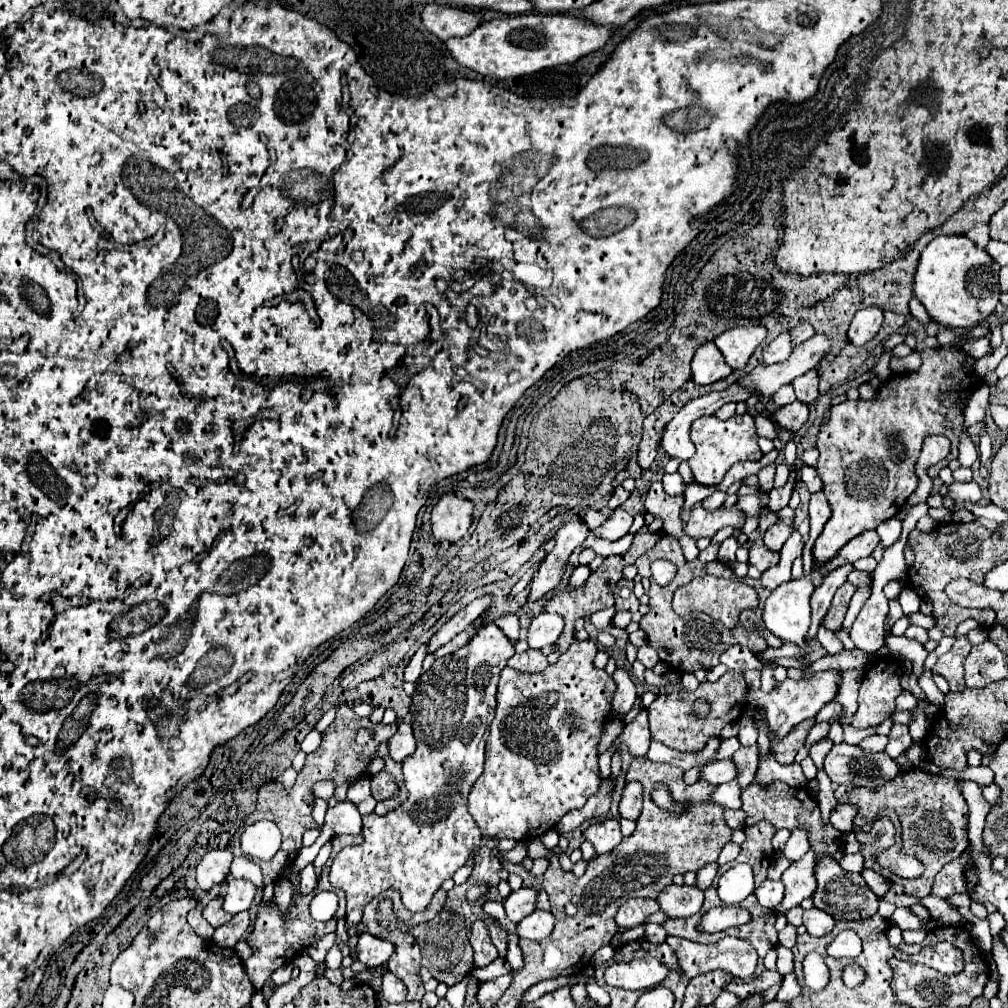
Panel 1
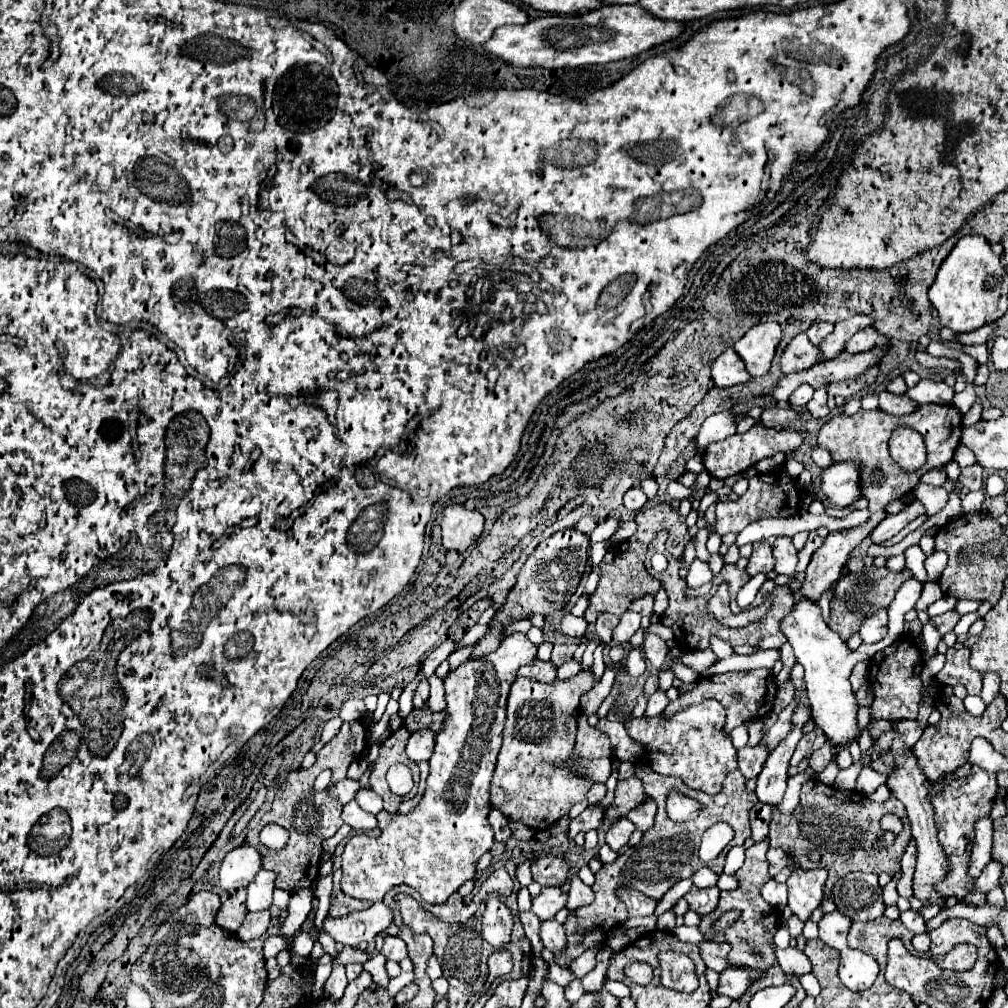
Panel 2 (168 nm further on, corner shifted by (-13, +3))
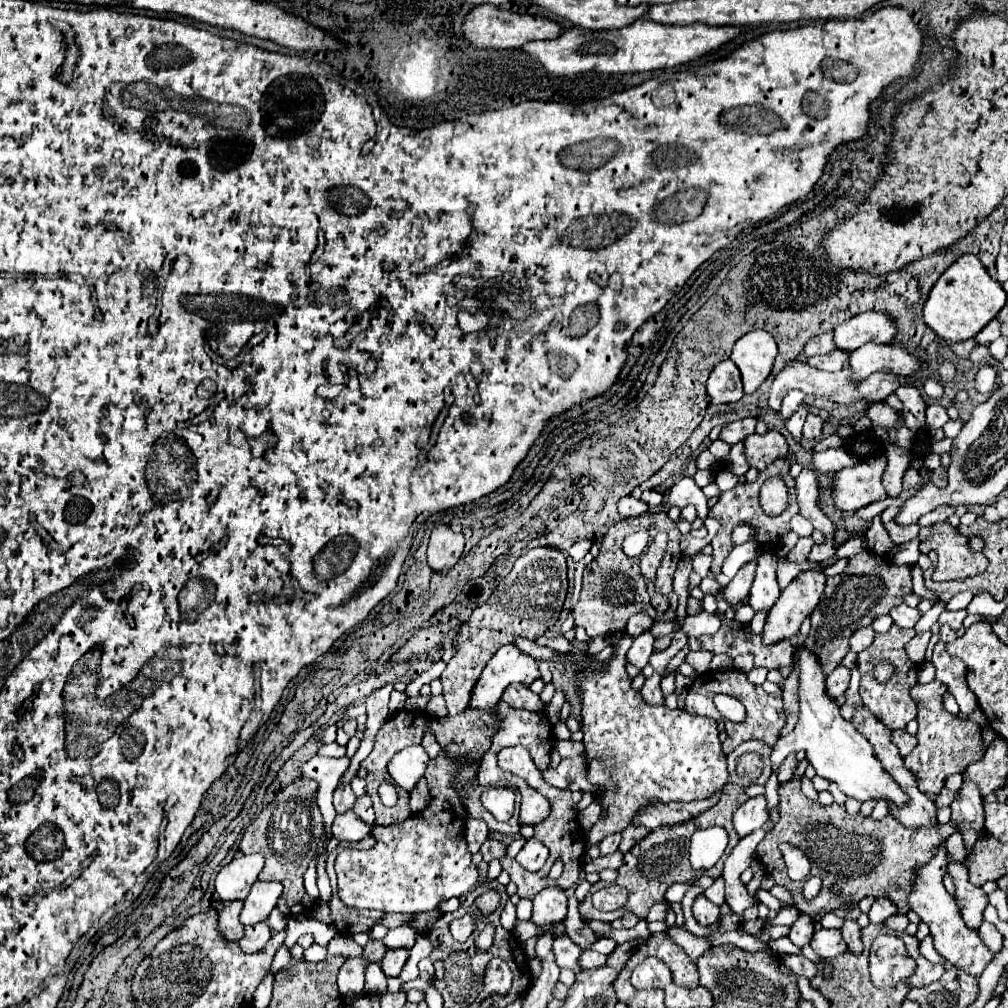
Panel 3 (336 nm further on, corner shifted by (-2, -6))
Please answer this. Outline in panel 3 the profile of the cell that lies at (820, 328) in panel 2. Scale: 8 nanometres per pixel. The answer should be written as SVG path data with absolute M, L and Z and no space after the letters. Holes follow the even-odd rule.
M822 333L814 339L810 339L804 347L804 355L806 357L814 357L814 355L824 355L824 353L830 353L834 347L834 341L832 341L832 333Z

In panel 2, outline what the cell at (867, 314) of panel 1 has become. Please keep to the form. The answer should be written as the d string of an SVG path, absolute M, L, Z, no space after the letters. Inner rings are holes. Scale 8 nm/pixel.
M875 328L861 330L861 332L857 332L853 338L849 338L845 342L845 352L851 352L851 354L865 352L865 350L871 350L877 342L879 342L879 334L877 334Z

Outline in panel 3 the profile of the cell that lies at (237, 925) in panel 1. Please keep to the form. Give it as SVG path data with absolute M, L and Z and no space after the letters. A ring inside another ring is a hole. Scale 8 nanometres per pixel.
M256 923L256 925L244 927L244 937L238 941L238 945L244 953L256 953L268 943L270 937L272 937L270 927L266 923Z

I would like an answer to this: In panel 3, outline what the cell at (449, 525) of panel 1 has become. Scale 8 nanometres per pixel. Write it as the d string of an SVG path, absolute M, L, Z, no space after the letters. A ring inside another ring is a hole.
M438 525L430 533L428 565L434 571L454 567L464 551L464 543L466 543L466 539L462 533L454 533L448 525Z

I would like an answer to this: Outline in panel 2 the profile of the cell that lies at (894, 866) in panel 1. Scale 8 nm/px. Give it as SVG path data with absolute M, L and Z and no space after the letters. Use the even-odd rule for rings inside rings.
M809 780L807 784L803 784L801 804L795 808L793 814L783 816L777 810L773 810L773 820L769 824L771 848L781 848L785 850L785 854L797 858L801 868L809 868L809 862L807 862L809 850L821 852L821 862L817 866L829 872L825 900L831 898L831 888L835 880L839 880L851 870L863 870L873 874L885 872L889 876L895 876L901 870L899 862L911 838L911 826L905 818L905 808L901 806L901 802L897 802L897 798L889 798L885 804L877 804L859 792L841 792L817 780ZM885 814L899 816L903 822L903 832L895 836L895 842L891 846L875 848L877 840L885 834L883 828L879 826L879 820Z

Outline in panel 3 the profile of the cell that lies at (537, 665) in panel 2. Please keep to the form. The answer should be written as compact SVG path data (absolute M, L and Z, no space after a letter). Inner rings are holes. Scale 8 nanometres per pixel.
M516 683L516 685L510 685L510 687L504 691L502 699L504 699L506 703L510 703L512 707L518 707L518 709L530 709L530 711L542 711L542 709L544 709L544 705L542 705L542 701L540 701L540 695L532 693L530 687L518 685L518 683Z

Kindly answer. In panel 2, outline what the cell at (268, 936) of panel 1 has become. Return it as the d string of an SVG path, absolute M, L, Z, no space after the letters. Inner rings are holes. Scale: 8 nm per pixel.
M339 844L333 852L333 898L331 898L331 910L329 910L329 914L333 914L333 916L345 916L349 912L365 910L371 906L371 902L355 900L355 898L349 898L343 894L340 886L342 878L341 854L343 854L343 844Z

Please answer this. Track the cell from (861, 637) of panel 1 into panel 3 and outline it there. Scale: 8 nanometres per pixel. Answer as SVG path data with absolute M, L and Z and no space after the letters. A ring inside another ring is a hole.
M862 627L862 629L854 631L854 635L850 637L850 649L852 649L854 653L860 653L860 651L864 651L866 647L870 647L872 639L874 639L874 629L872 629L872 627Z

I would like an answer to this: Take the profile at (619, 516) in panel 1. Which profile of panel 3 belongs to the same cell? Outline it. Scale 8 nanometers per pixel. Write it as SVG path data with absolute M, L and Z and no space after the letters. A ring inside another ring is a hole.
M588 539L578 541L578 543L574 543L574 545L568 549L568 555L570 555L574 561L580 561L580 559L590 551L590 547L592 547L592 541L588 541Z

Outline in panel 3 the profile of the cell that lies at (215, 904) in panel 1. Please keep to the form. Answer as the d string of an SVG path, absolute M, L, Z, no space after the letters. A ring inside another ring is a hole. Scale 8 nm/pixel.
M232 901L228 905L224 905L220 909L220 917L218 917L218 927L222 931L222 935L228 939L228 941L238 941L242 939L244 935L244 927L242 923L238 921L238 915L240 915L240 909L242 909L242 901Z

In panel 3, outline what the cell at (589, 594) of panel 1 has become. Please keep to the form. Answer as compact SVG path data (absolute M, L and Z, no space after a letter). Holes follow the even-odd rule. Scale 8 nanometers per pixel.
M646 511L646 515L640 515L640 517L629 517L614 523L608 533L604 535L604 541L602 541L602 547L600 547L600 555L584 569L584 583L582 583L582 593L580 593L580 599L574 607L574 617L576 617L576 625L582 625L586 629L586 633L590 637L596 637L596 635L614 635L614 633L620 633L624 631L626 627L626 621L630 615L638 613L638 611L646 611L652 615L654 620L672 620L676 617L676 610L678 606L678 599L676 599L676 593L672 591L672 575L676 571L676 565L678 561L682 559L682 553L678 549L678 541L680 541L680 531L678 527L668 519L668 515L664 511L658 511L658 513L650 513ZM645 529L650 534L650 542L658 532L668 533L668 547L666 547L666 553L662 557L662 563L660 563L660 571L658 571L658 581L656 581L656 587L660 587L660 593L666 595L670 599L670 609L660 613L654 611L654 607L650 605L650 597L648 597L648 591L646 591L646 585L640 585L636 581L636 557L628 557L624 551L622 551L622 541L626 535ZM614 579L614 601L608 597L608 587L606 583L610 583Z

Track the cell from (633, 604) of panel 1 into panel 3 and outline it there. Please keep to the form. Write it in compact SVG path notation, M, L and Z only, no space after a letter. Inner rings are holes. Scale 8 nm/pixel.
M636 613L628 619L626 623L626 633L632 637L638 637L644 629L648 629L652 625L652 617L648 613Z

